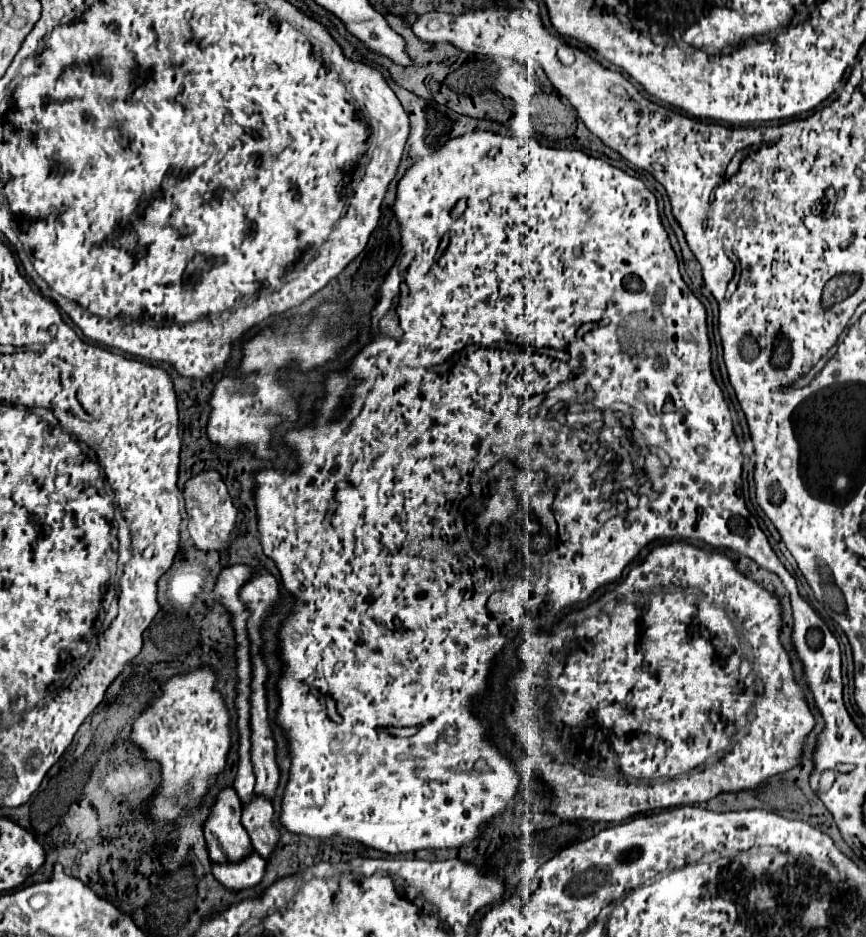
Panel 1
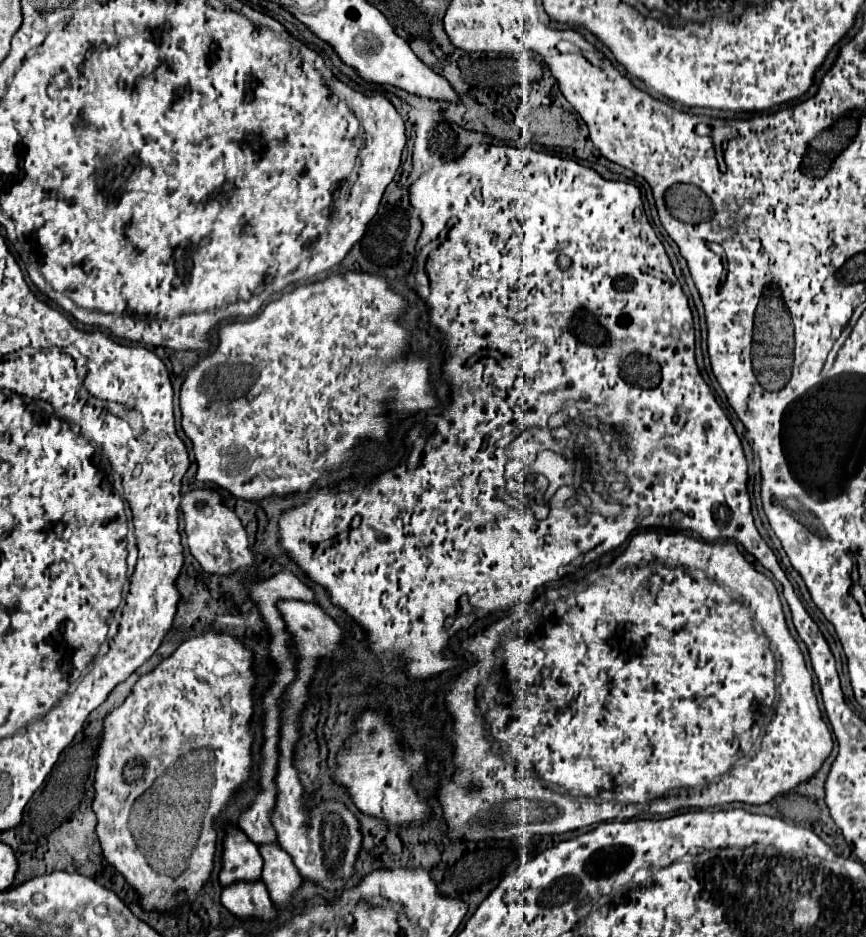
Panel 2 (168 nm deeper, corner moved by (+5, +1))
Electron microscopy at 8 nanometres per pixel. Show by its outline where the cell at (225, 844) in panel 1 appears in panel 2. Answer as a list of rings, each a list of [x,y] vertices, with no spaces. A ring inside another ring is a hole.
[[[227,828],[223,844],[223,868],[219,882],[223,888],[235,882],[259,882],[263,870],[263,858],[259,848],[237,828]]]

